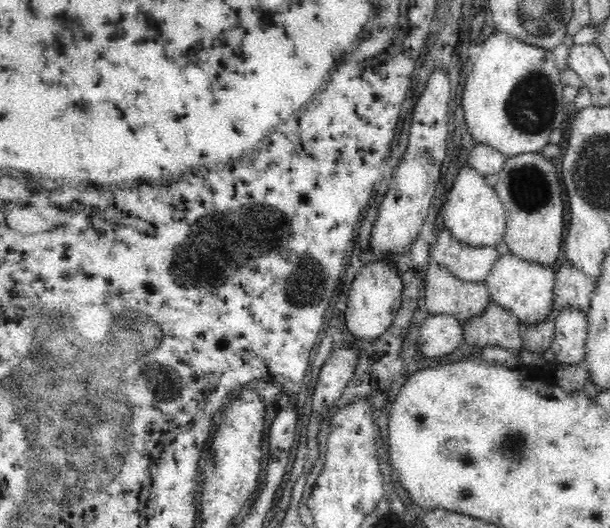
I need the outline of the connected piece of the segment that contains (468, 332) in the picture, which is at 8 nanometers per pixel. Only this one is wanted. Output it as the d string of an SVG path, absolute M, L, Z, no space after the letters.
M490 301L480 315L466 319L461 324L464 341L468 345L479 348L499 345L519 356L523 345L519 319L495 301Z

